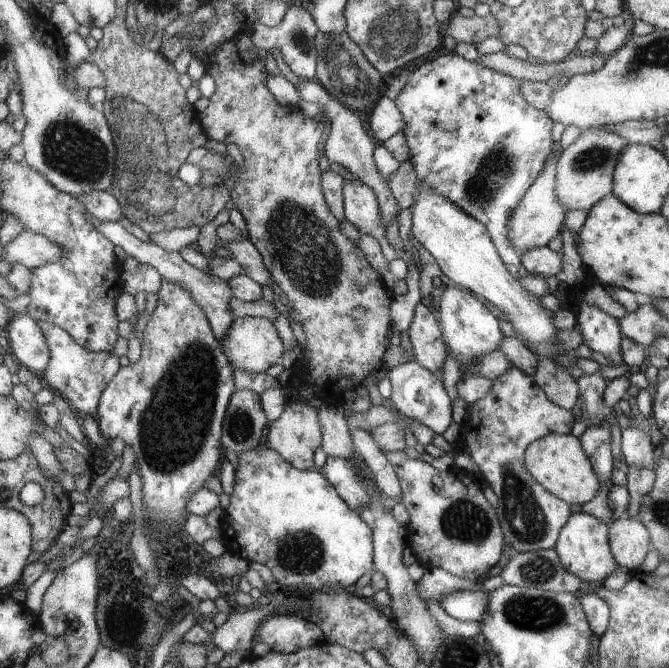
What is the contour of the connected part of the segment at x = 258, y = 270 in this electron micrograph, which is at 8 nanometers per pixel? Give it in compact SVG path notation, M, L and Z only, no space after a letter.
M248 237L242 238L238 242L229 242L225 247L232 252L234 259L242 266L244 275L248 275L262 287L269 286L269 279L272 279L272 274L260 256L256 245L252 244Z

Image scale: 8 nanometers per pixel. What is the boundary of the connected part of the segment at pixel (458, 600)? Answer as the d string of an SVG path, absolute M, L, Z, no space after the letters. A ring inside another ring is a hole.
M454 591L439 602L446 614L458 620L482 622L488 614L488 595L484 591Z

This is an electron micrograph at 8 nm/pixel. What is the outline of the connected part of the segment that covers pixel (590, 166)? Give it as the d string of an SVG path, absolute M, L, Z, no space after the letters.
M590 127L581 131L580 136L562 151L556 166L556 192L564 210L589 211L594 204L614 189L614 168L618 164L620 152L624 152L631 142L608 132L604 127Z

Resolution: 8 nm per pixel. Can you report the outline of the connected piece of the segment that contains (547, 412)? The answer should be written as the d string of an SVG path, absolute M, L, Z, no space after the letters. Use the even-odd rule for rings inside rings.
M512 366L504 374L492 380L492 388L486 396L468 406L468 420L461 425L461 440L466 446L467 454L478 464L484 480L492 488L498 497L496 512L498 520L501 520L505 532L506 542L516 552L537 551L542 549L554 549L560 538L561 530L569 522L572 512L565 500L560 500L551 492L546 492L525 465L526 448L534 440L552 433L570 434L573 430L574 416L570 410L566 410L552 403L542 388L536 383L535 376Z

